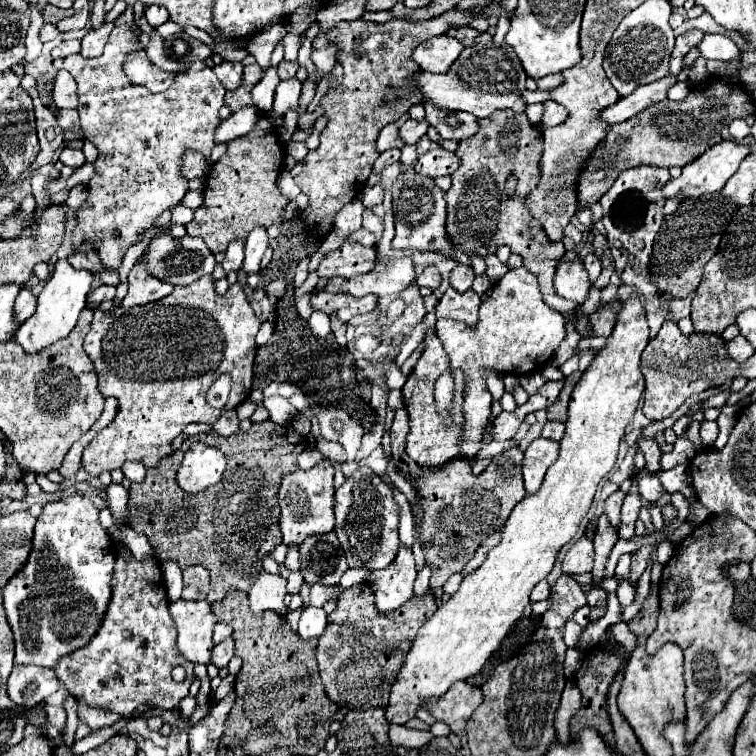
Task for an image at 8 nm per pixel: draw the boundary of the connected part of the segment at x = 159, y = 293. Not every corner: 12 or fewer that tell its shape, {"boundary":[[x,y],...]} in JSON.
{"boundary":[[140,262],[128,274],[128,294],[120,306],[156,302],[172,284],[146,274]]}

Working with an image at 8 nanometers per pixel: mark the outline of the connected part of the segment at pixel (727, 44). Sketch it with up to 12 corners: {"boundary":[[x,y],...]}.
{"boundary":[[706,34],[704,58],[730,62],[742,54],[726,34]]}

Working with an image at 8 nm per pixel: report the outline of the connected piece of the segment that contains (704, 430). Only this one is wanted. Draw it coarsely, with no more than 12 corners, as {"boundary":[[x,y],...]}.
{"boundary":[[704,420],[700,442],[712,446],[718,438],[718,424]]}

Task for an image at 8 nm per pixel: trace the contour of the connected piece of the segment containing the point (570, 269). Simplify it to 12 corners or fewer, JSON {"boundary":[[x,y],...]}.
{"boundary":[[580,258],[560,260],[558,296],[582,304],[590,286]]}

